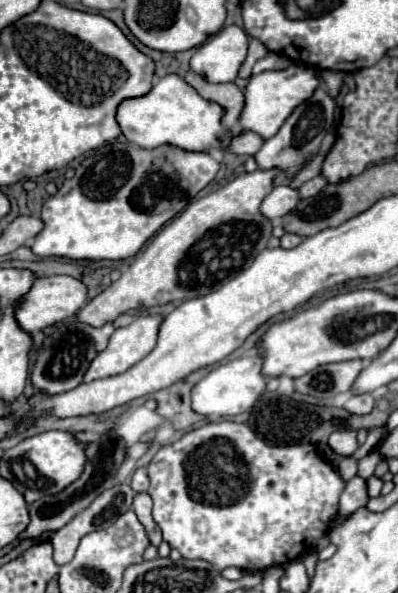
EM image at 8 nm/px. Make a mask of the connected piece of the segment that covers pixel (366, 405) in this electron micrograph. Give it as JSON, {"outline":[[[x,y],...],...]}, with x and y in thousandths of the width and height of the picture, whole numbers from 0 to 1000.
{"outline":[[[927,663],[882,666],[882,669],[872,673],[872,680],[867,680],[867,690],[872,690],[877,696],[887,696],[887,700],[922,700],[922,696],[932,696],[937,680],[942,680],[942,673],[937,673]]]}

